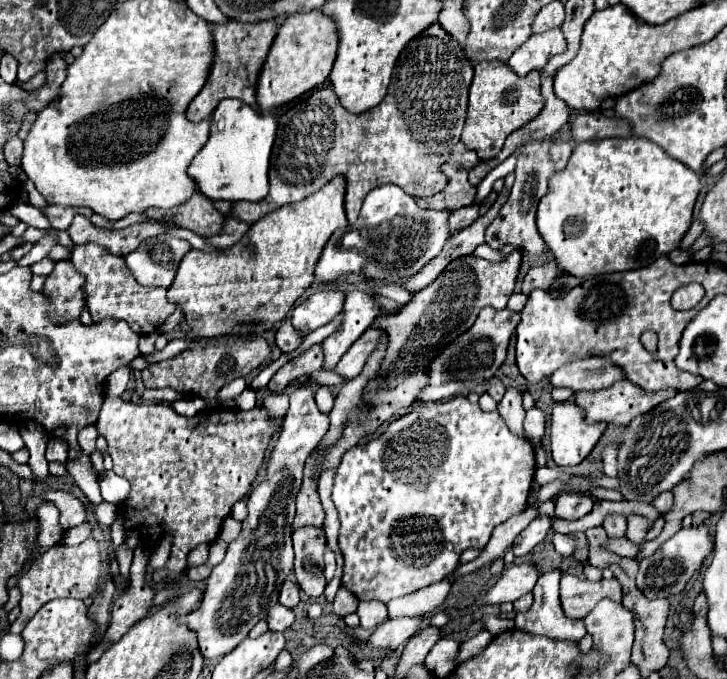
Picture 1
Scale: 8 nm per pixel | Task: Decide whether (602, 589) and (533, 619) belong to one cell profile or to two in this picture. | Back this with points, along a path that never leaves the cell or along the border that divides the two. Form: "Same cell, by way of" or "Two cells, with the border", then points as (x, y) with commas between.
Two cells, with the border (562, 574), (559, 583), (559, 597), (562, 610), (568, 618), (583, 619)

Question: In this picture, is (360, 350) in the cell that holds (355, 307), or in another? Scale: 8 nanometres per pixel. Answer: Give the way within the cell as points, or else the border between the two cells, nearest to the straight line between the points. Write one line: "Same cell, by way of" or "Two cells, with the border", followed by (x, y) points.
Two cells, with the border (332, 371), (332, 368), (336, 366), (340, 358), (348, 351), (348, 348), (365, 331), (368, 331), (368, 328), (372, 327)

